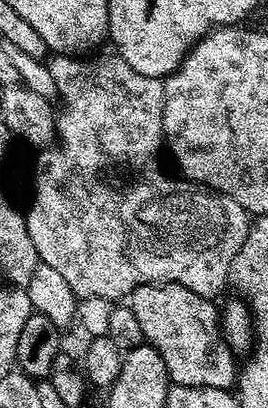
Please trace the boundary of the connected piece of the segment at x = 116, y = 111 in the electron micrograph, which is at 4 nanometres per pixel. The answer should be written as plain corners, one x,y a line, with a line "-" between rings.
55,56
50,59
51,75
53,76
53,84
57,84
57,92
59,93
58,101
63,102
63,107
59,106
57,110
57,145
52,144
46,148
40,149
39,154
35,158
35,167
31,170
31,207
26,207
25,217
27,219
27,227
29,228
29,240
33,240
33,248
37,248
37,256
40,262
49,264
49,268
54,268
66,282
69,288
73,288
76,298
86,300
86,298
119,298
115,300
123,300
136,290
139,286
148,286
150,282
172,282
173,284
181,284
185,288
189,288
189,292
197,292
197,296
202,298
218,299
218,294
228,289
229,279
231,277
231,265
237,256
237,252
241,252
241,244
245,244
245,236
251,231
252,219
249,217
247,210
241,208
241,204
237,204
237,200
233,200
233,196
225,196
221,192
211,190
207,186
202,186
196,182
190,182
188,178
176,176
174,173
166,174
159,167
159,149
162,151
165,146
163,137
163,83
153,76
141,76
141,72
133,72
133,68
129,68
129,64
125,64
125,60
118,56
110,56
111,58
95,58
84,60
79,56

